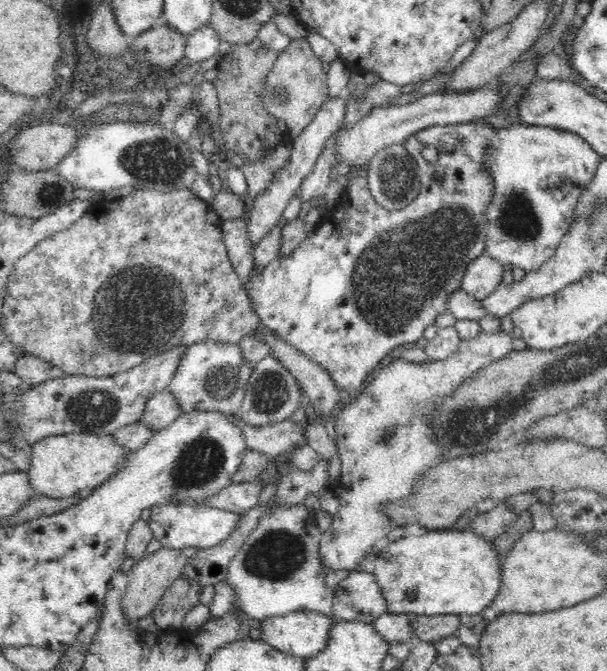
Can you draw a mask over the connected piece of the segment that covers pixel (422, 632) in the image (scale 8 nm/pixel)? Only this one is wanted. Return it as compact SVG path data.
M416 614L414 620L410 620L410 627L414 629L416 640L435 642L447 636L457 635L461 622L463 620L455 614L436 614L434 616Z

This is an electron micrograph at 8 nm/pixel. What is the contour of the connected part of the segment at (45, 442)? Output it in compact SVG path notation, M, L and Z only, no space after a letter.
M70 433L40 439L32 447L27 470L31 490L34 495L68 498L82 488L95 489L124 464L127 454L110 434Z

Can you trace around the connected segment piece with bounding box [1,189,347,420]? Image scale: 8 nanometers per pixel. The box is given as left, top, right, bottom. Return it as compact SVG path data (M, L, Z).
M135 189L126 197L118 199L105 199L91 202L86 214L77 220L70 228L61 230L54 236L42 239L34 249L16 264L8 286L6 288L6 299L2 307L2 331L6 337L13 342L24 354L31 354L44 362L52 363L65 375L84 375L94 377L107 377L113 374L126 372L135 366L142 364L154 354L162 354L166 350L172 350L174 346L192 346L200 342L239 342L248 334L258 333L262 342L269 346L269 354L277 358L297 379L300 389L306 397L306 403L312 404L314 408L314 420L332 420L334 414L339 410L339 406L347 399L330 375L319 364L308 358L303 352L294 348L290 343L281 339L272 331L267 329L261 319L256 315L251 300L247 296L247 291L243 288L242 281L238 279L238 274L234 271L227 252L223 234L221 233L221 218L215 213L212 205L205 200L198 198L190 189L171 190L162 192L156 189Z

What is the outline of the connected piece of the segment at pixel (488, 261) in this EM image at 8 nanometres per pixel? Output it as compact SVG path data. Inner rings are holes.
M487 253L475 259L464 273L461 290L476 300L490 297L502 284L503 265Z

